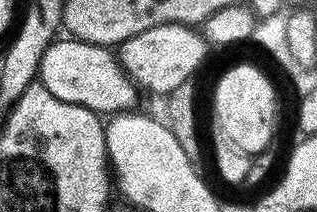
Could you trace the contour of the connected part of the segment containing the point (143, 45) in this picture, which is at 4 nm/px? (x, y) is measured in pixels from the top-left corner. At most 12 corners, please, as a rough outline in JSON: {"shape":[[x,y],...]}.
{"shape":[[161,23],[117,45],[143,93],[167,96],[210,50],[195,27]]}

